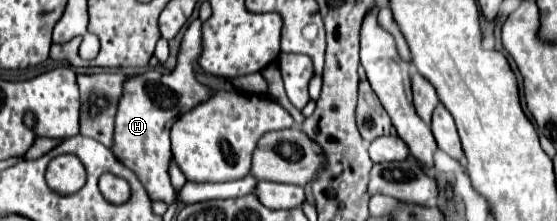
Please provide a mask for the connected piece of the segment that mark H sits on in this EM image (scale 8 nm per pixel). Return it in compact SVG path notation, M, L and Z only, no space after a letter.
M195 19L183 37L177 69L169 75L163 75L159 71L147 71L143 75L133 75L125 83L125 93L119 101L117 117L115 117L115 145L113 145L113 155L129 167L137 179L145 185L151 201L163 201L167 205L171 203L201 203L209 199L231 199L231 197L241 197L253 193L253 185L257 185L255 177L243 177L239 181L229 181L229 183L195 183L187 181L181 191L175 191L171 181L169 181L169 161L173 157L171 145L169 145L169 129L175 123L175 119L183 111L191 111L195 105L203 103L209 99L209 95L215 91L213 87L201 85L195 75L193 75L193 63L197 63L199 57L199 29L201 21Z

